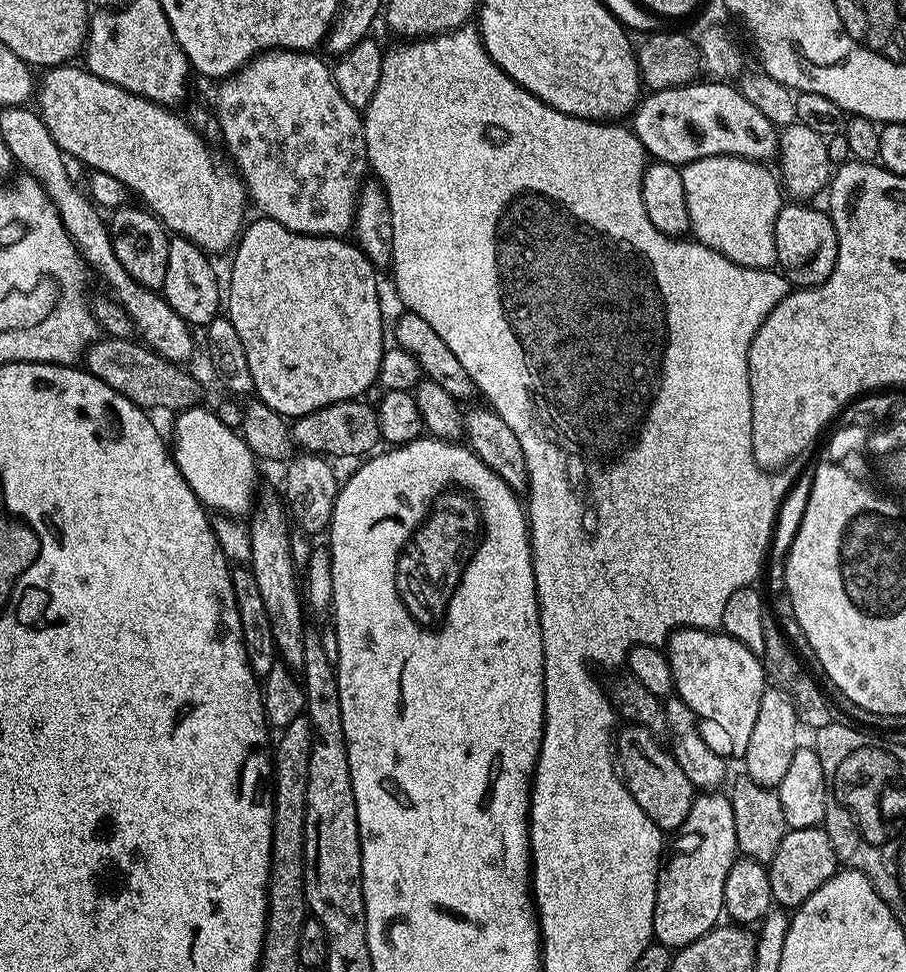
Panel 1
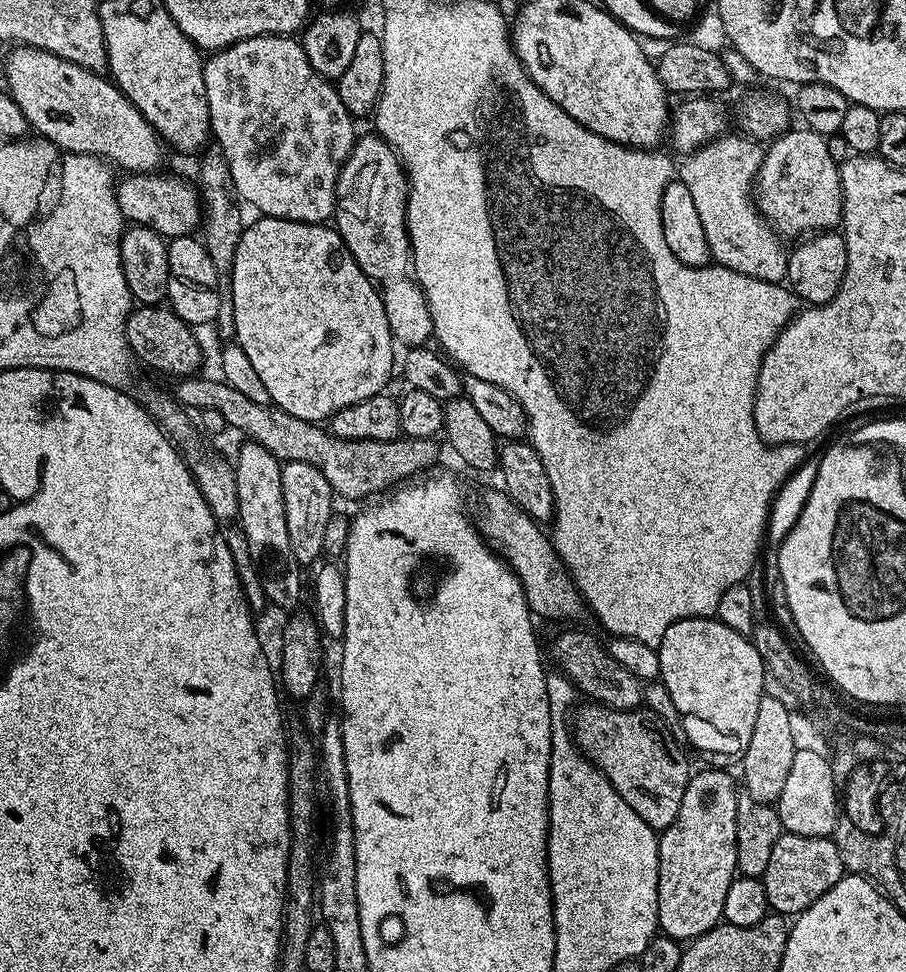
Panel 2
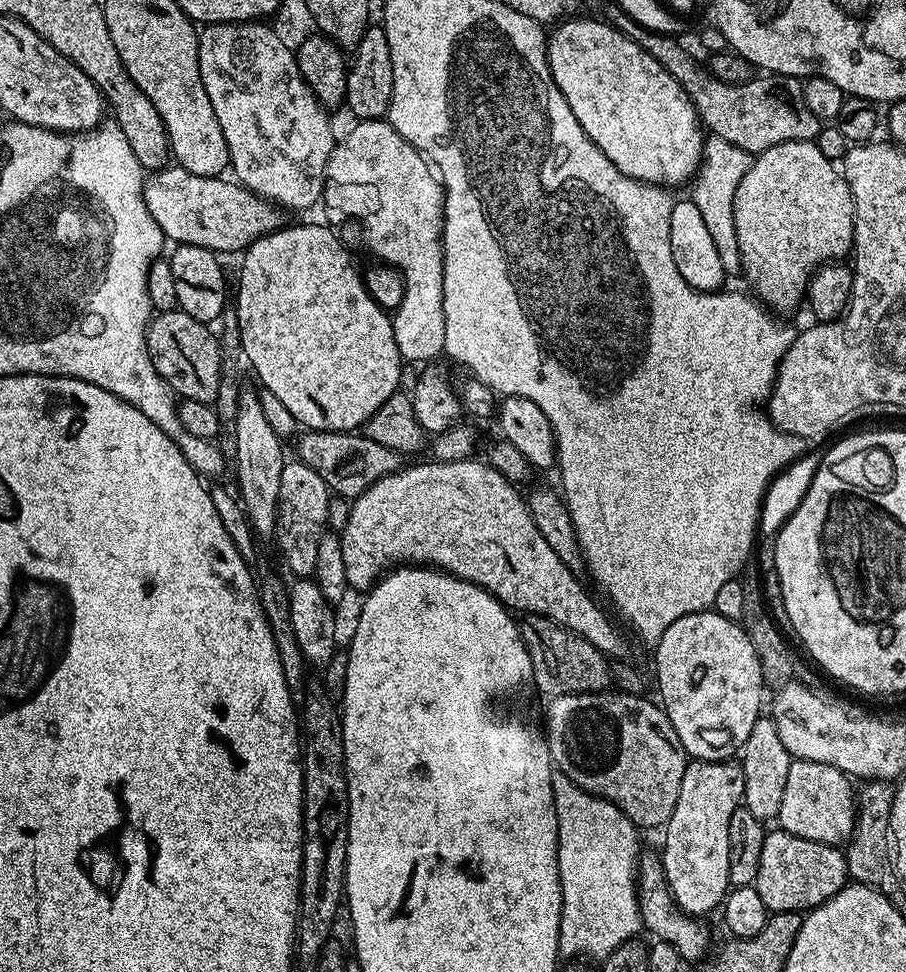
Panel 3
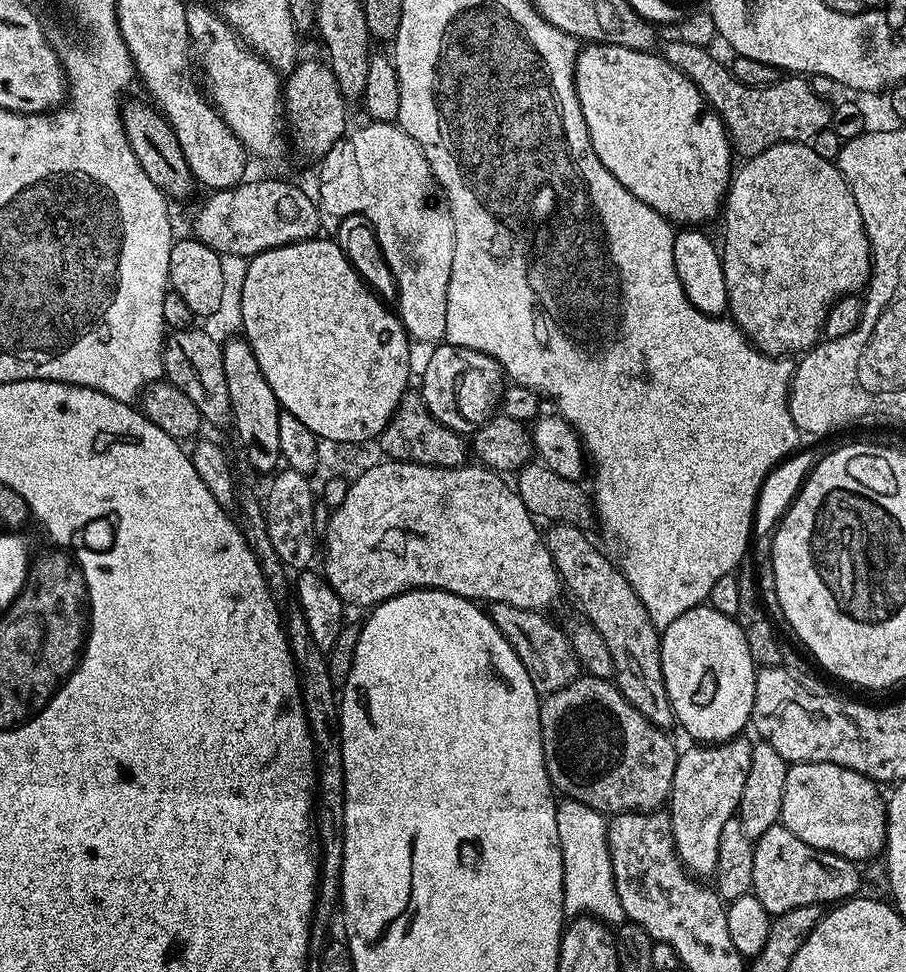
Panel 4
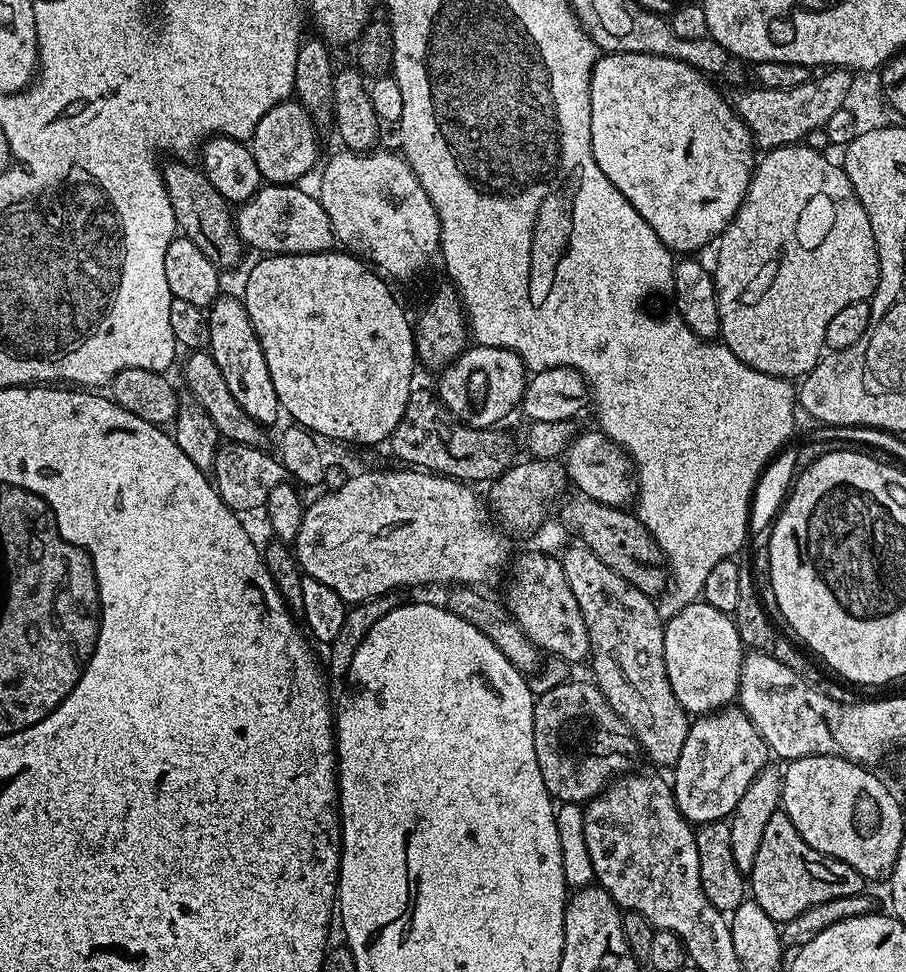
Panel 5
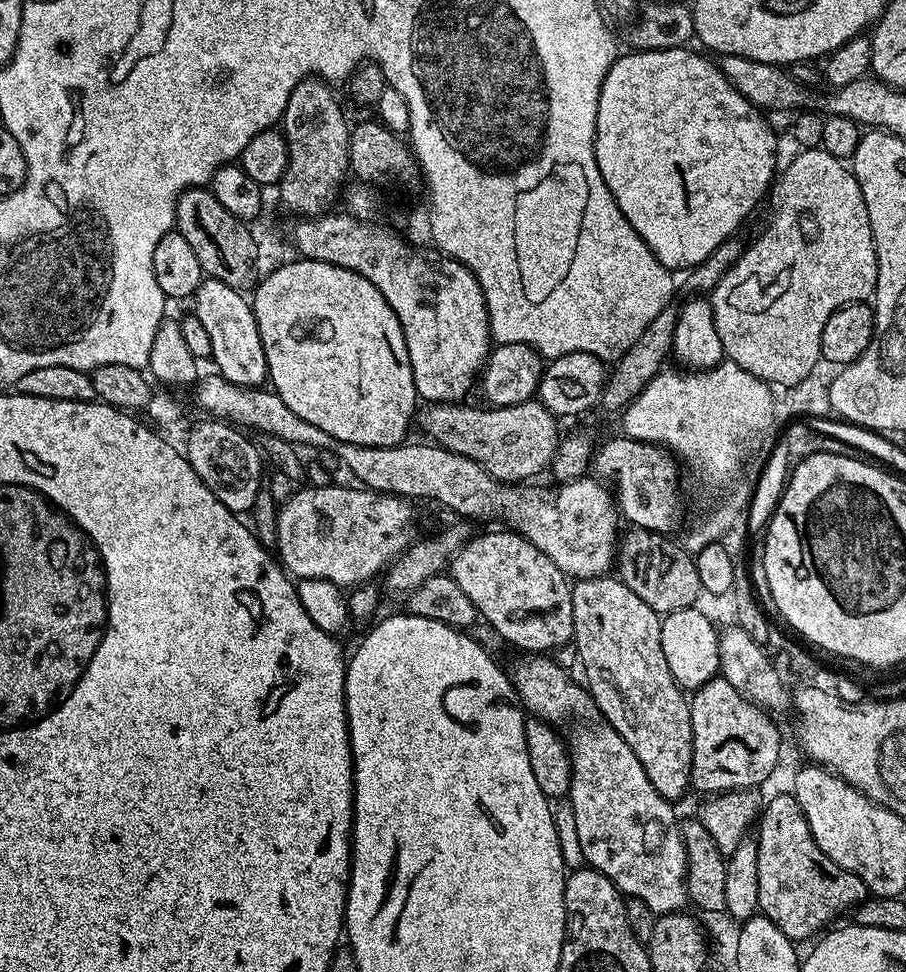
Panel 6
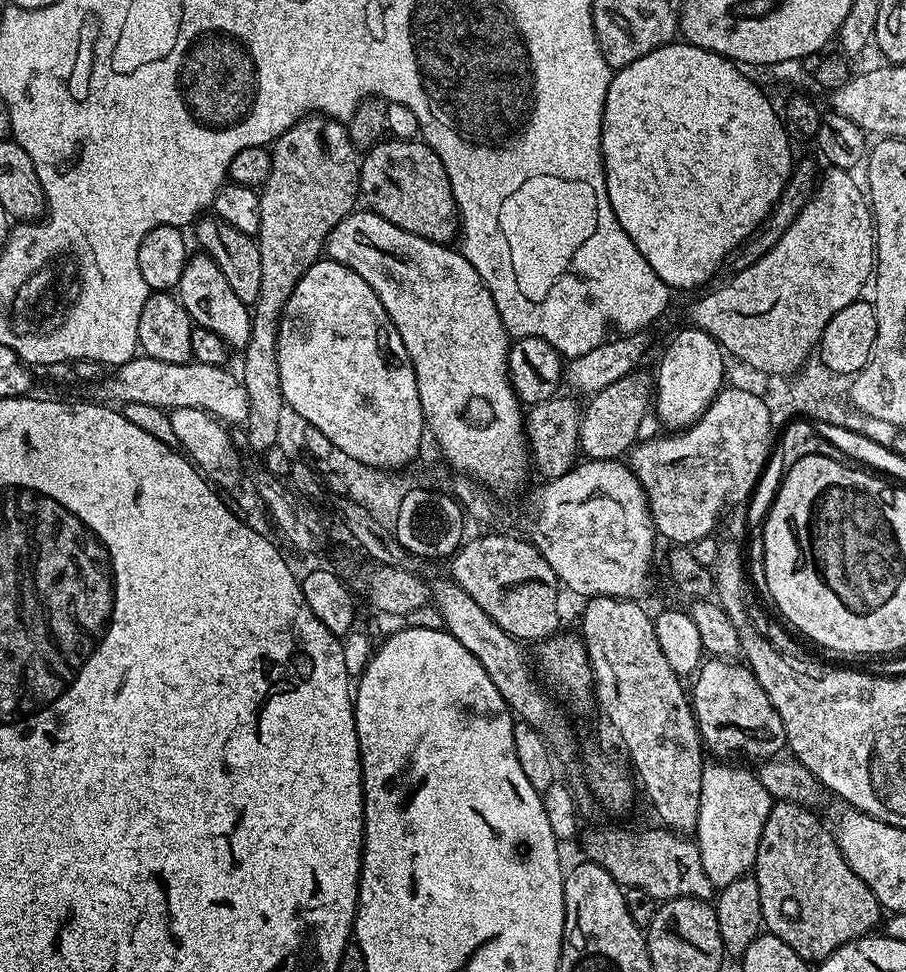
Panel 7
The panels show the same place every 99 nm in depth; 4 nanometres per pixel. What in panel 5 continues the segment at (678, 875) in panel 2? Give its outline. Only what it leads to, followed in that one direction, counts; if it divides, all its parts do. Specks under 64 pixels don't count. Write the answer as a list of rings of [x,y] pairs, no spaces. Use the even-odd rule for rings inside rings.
[[[738,706],[700,714],[689,723],[682,754],[678,754],[678,762],[671,769],[672,796],[676,799],[678,810],[693,826],[709,824],[715,820],[727,821],[738,806],[738,798],[746,794],[746,786],[750,786],[750,782],[754,782],[758,773],[769,767],[769,764],[768,743],[762,738],[762,734],[758,734],[754,722],[750,722],[750,718]]]

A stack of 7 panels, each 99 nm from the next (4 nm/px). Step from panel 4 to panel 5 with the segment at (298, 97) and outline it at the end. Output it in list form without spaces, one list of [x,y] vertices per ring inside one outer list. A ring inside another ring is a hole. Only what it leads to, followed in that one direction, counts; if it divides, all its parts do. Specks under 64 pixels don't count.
[[[295,99],[275,104],[258,122],[250,141],[254,162],[258,165],[261,181],[270,184],[301,183],[300,179],[311,170],[320,156],[320,140],[316,137],[316,124],[311,112]]]

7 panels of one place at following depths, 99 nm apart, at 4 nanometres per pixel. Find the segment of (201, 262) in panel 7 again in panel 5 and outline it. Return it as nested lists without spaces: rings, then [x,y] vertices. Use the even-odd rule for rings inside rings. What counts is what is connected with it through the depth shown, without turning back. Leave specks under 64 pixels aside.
[[[227,294],[221,295],[207,309],[210,338],[208,348],[214,362],[218,362],[218,370],[222,370],[222,378],[226,378],[226,386],[230,386],[230,394],[234,394],[238,406],[250,414],[259,424],[271,426],[282,416],[280,399],[274,390],[274,382],[270,382],[270,370],[266,366],[266,358],[262,354],[262,346],[254,334],[254,326],[250,322],[243,303]]]

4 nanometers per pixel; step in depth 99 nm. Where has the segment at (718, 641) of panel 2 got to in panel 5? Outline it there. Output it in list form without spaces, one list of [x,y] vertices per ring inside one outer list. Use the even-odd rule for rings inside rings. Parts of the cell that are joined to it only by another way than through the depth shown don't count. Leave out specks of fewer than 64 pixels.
[[[697,602],[687,604],[678,614],[667,617],[664,625],[664,661],[666,674],[670,678],[670,690],[684,711],[689,714],[707,714],[727,708],[737,699],[740,690],[740,671],[746,655],[746,648],[741,643],[733,617],[715,608],[712,604]]]

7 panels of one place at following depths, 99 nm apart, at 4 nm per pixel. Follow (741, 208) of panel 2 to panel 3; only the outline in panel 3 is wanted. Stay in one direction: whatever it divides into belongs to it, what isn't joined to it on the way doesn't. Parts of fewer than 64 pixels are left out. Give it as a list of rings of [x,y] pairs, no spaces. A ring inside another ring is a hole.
[[[709,135],[704,141],[699,170],[693,177],[691,185],[691,188],[693,187],[690,192],[691,199],[705,219],[705,225],[709,229],[709,235],[713,237],[724,272],[730,276],[739,275],[742,270],[737,231],[734,228],[734,194],[737,193],[738,185],[752,165],[753,159],[753,153],[731,145],[725,139]]]

